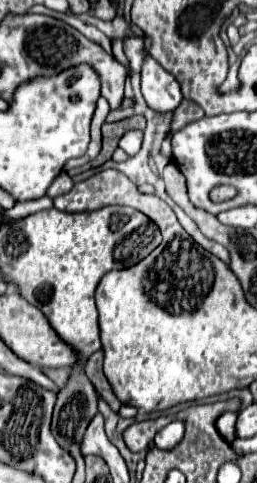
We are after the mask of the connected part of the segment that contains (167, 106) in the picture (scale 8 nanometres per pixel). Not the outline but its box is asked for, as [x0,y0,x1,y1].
[142,57,182,113]

